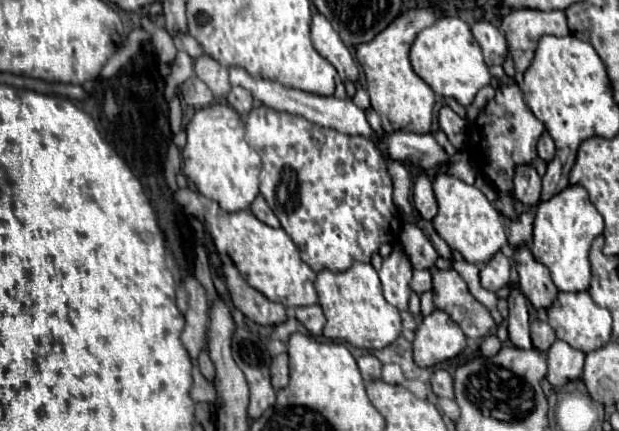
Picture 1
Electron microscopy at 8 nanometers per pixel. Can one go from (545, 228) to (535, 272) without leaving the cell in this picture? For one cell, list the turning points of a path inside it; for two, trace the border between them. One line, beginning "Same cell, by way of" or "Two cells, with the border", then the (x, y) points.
Two cells, with the border (530, 246), (533, 257), (547, 267), (555, 287), (560, 292)

